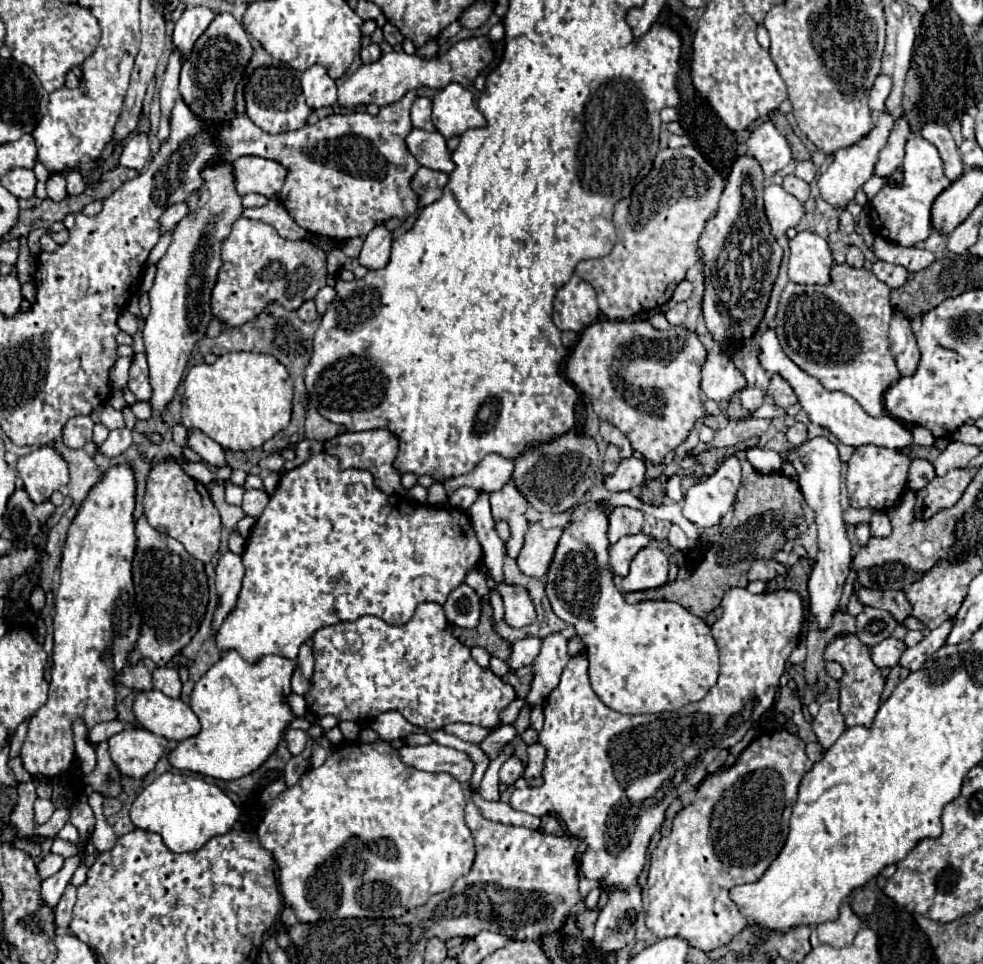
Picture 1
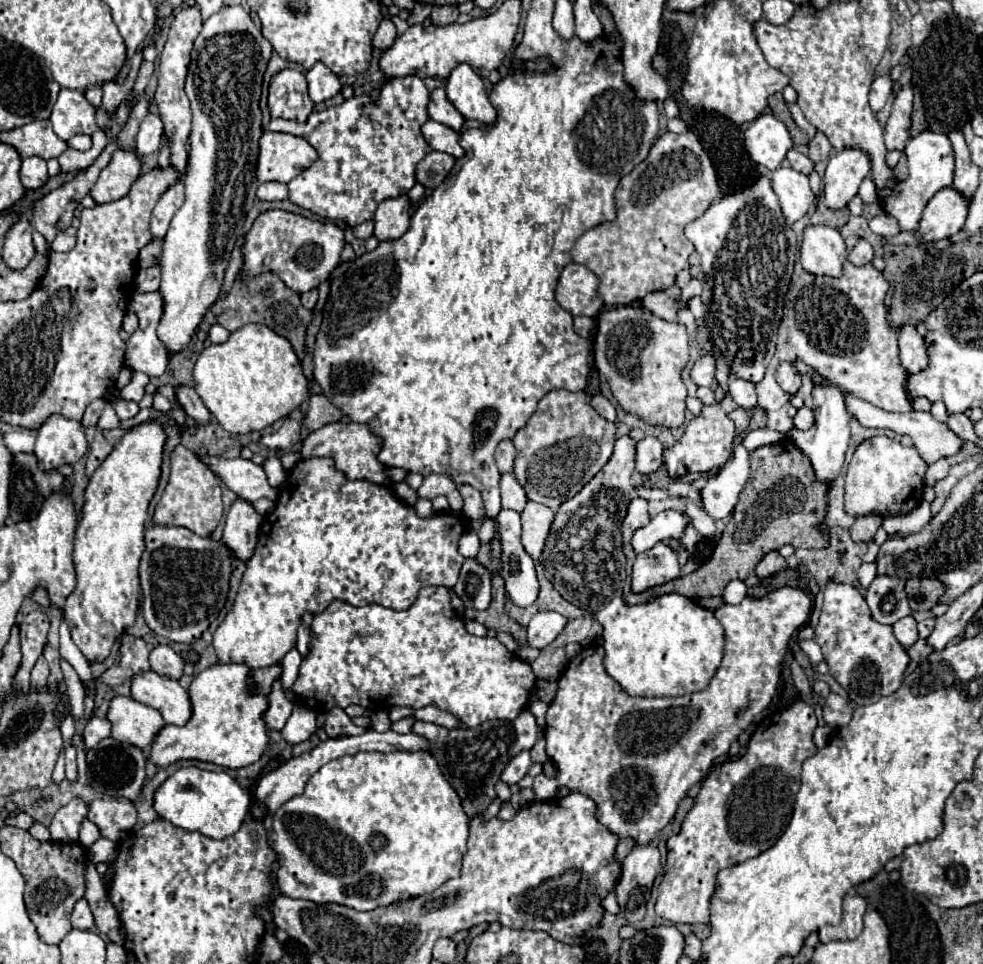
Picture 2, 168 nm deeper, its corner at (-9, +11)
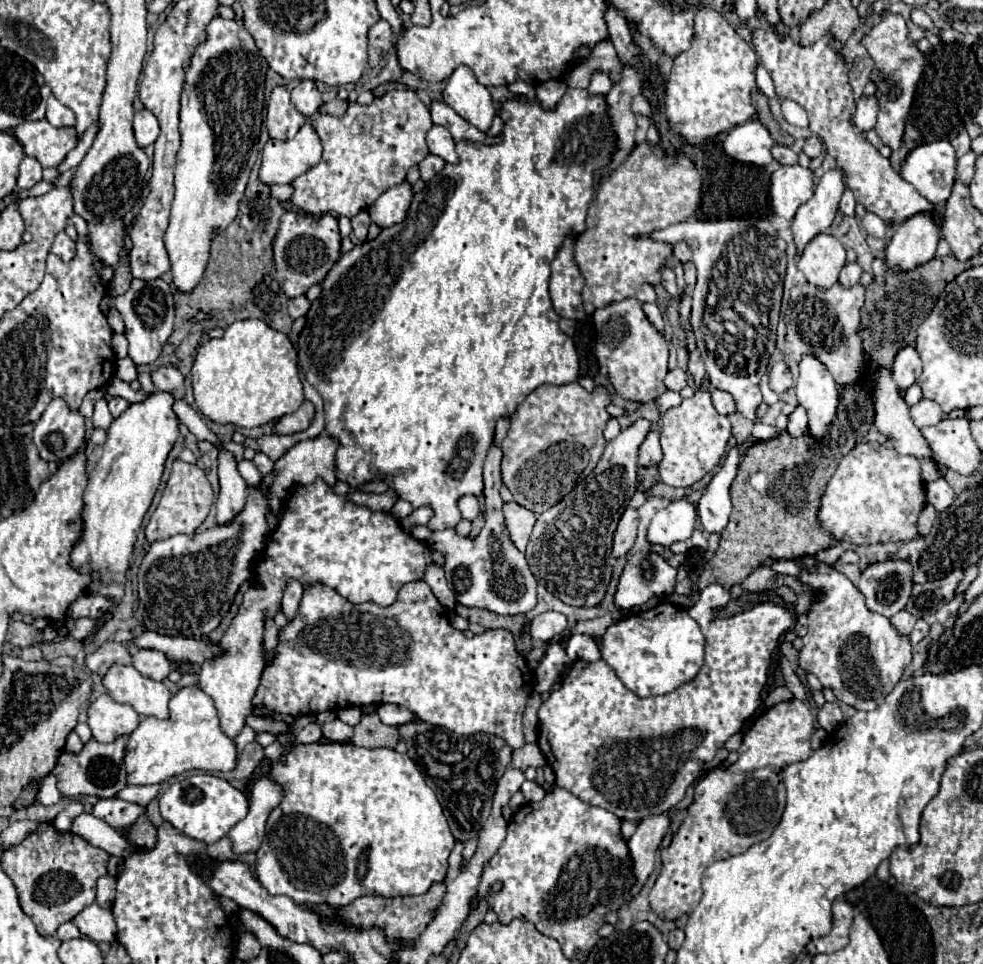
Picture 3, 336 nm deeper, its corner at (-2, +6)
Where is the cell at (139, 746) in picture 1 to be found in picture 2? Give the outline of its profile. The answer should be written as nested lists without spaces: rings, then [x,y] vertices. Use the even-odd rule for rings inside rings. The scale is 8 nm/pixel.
[[[126,697],[112,699],[108,721],[112,723],[112,737],[116,741],[132,743],[138,749],[148,749],[158,731],[166,725],[156,709]]]

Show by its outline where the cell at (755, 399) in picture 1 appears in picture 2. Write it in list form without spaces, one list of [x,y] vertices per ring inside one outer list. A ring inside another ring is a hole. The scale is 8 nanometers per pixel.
[[[732,379],[730,383],[730,397],[744,409],[758,405],[758,395],[754,383],[748,383],[746,379]]]

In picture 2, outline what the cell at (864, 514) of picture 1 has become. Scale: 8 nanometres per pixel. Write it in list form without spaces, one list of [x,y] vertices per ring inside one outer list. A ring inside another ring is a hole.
[[[868,513],[854,521],[854,525],[850,527],[850,535],[854,541],[870,541],[880,525],[882,525],[882,517],[876,513]]]

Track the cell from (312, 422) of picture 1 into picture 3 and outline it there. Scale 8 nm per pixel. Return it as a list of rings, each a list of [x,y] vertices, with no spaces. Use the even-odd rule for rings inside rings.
[[[305,400],[305,402],[299,406],[297,412],[281,416],[281,418],[277,420],[277,424],[275,424],[273,430],[275,430],[277,434],[295,434],[295,432],[301,432],[301,430],[305,430],[305,428],[311,424],[313,414],[315,414],[313,404]]]

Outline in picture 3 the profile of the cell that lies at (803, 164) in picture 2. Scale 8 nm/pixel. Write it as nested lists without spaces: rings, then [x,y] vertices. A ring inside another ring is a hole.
[[[775,144],[771,148],[771,154],[779,164],[795,164],[797,162],[797,154],[791,148],[783,146],[783,144]]]

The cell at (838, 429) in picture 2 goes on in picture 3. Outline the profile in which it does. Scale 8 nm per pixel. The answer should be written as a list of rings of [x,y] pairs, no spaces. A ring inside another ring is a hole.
[[[801,356],[797,378],[797,400],[807,410],[809,434],[821,442],[837,416],[839,388],[831,372],[815,358]]]

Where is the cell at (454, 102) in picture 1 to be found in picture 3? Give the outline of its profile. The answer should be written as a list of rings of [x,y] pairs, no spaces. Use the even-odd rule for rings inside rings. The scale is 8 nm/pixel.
[[[459,66],[447,80],[443,100],[469,124],[487,132],[491,128],[495,106],[489,90],[477,82],[475,74],[467,66]]]

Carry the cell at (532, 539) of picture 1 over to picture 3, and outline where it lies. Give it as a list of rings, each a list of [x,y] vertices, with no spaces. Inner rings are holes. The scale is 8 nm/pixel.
[[[505,502],[503,504],[503,514],[505,514],[505,524],[507,530],[511,534],[513,544],[525,552],[525,546],[529,542],[533,524],[535,524],[535,514],[523,506],[519,506],[517,502]]]

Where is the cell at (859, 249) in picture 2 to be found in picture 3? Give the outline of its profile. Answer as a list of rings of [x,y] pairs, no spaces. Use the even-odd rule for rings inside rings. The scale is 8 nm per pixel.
[[[853,262],[853,264],[845,264],[843,266],[843,270],[841,270],[841,274],[839,274],[839,284],[843,286],[843,288],[851,288],[851,286],[855,286],[857,282],[859,282],[859,278],[861,278],[861,266],[857,264],[857,262]]]

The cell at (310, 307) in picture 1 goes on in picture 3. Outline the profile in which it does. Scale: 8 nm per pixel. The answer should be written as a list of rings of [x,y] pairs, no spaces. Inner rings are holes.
[[[297,296],[297,298],[289,300],[289,316],[291,316],[291,320],[297,320],[297,318],[305,316],[307,310],[309,310],[307,296]]]

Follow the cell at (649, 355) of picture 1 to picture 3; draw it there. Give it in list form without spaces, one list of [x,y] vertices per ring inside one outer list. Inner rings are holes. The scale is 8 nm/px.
[[[625,298],[597,308],[593,312],[593,322],[597,330],[597,360],[609,370],[609,380],[619,396],[635,402],[649,402],[667,390],[663,378],[667,374],[669,346],[663,334],[647,320],[637,298]]]

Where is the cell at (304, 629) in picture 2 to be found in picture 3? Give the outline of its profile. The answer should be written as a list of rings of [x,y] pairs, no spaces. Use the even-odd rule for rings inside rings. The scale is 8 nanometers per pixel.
[[[289,580],[289,584],[285,584],[285,592],[283,592],[283,600],[281,600],[281,608],[287,616],[287,620],[293,620],[297,614],[297,606],[303,594],[303,586],[297,580]]]

